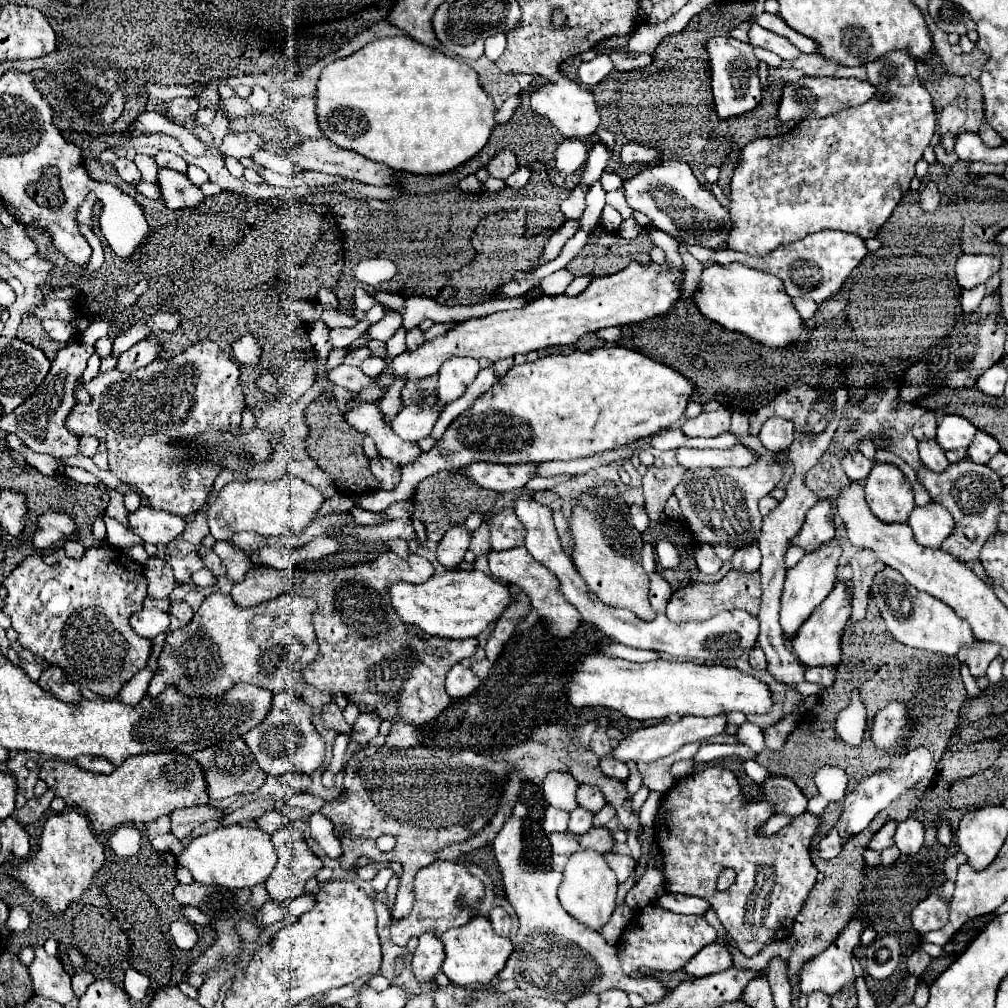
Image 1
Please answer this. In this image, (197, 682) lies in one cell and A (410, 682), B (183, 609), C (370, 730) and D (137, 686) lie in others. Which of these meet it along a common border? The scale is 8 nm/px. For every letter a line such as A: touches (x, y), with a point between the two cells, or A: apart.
A: touches (280, 595)
B: touches (190, 621)
C: apart
D: touches (149, 683)

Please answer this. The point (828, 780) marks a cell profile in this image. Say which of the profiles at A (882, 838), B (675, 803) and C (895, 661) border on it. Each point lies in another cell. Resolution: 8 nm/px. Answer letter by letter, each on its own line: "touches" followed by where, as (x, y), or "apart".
A: apart
B: touches (812, 813)
C: touches (831, 765)

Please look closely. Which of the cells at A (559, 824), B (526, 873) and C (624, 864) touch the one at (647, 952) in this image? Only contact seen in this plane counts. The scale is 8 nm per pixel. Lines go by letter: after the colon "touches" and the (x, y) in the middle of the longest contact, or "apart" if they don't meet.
A: apart
B: touches (620, 964)
C: apart

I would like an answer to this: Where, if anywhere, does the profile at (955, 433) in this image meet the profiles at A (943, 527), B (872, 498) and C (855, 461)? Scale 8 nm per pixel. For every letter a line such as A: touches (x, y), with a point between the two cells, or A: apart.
A: apart
B: apart
C: apart

